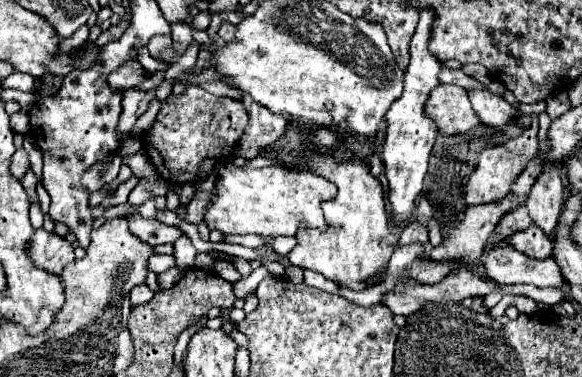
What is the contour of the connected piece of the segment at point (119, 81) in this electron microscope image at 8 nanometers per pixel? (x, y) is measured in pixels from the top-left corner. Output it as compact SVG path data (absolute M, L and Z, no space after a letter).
M127 61L123 67L113 71L111 75L107 75L109 85L113 89L121 89L121 91L127 91L127 89L143 83L143 79L145 79L145 69L139 61Z

